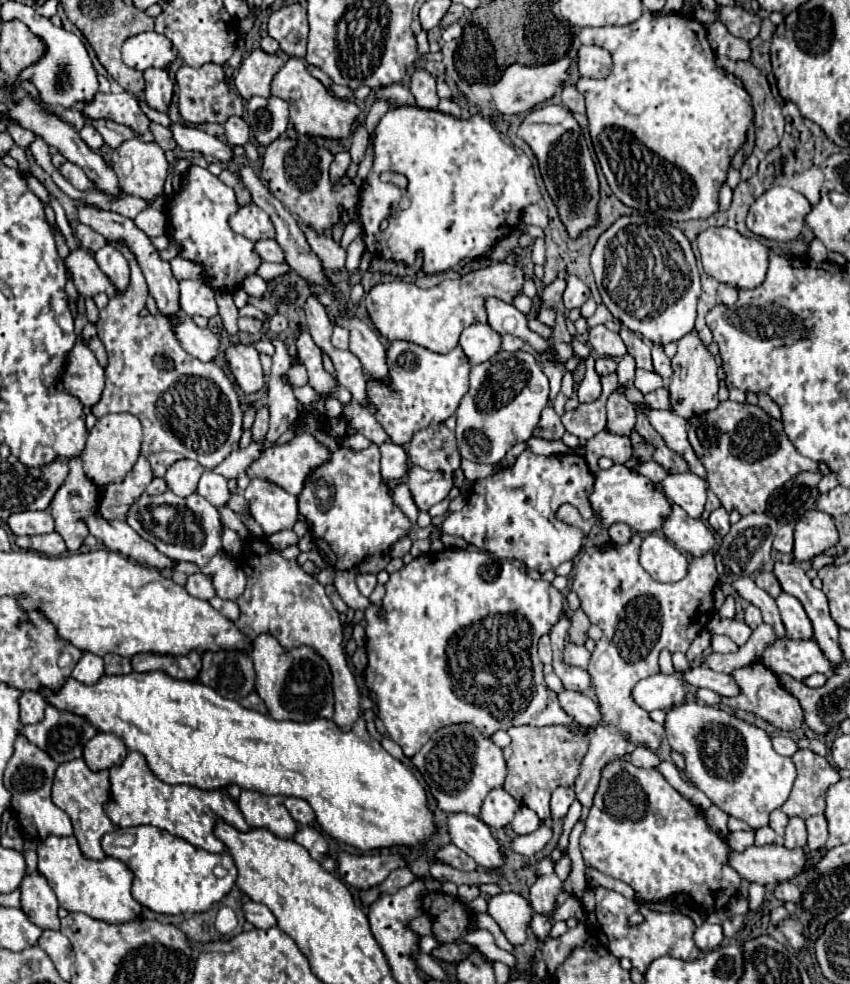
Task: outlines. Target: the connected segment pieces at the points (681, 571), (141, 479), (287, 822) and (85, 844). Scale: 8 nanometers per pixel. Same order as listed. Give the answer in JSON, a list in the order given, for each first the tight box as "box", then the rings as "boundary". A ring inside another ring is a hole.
[{"box":[640,533,688,583],"boundary":[[[650,533],[644,537],[640,549],[640,565],[650,573],[652,579],[662,583],[680,581],[688,571],[686,555],[660,533]]]},{"box":[98,455,152,521],"boundary":[[[140,455],[134,469],[126,475],[122,483],[112,483],[104,489],[98,513],[102,519],[120,519],[126,521],[126,515],[132,507],[132,503],[146,491],[146,487],[152,481],[152,469],[150,463]]]},{"box":[238,791,298,839],"boundary":[[[242,791],[238,807],[250,827],[264,827],[276,837],[292,839],[298,831],[298,823],[290,817],[286,807],[282,807],[284,797],[268,797],[256,791]]]},{"box":[52,759,114,859],"boundary":[[[72,759],[60,763],[54,773],[54,787],[52,787],[52,801],[60,807],[74,825],[74,837],[78,839],[80,851],[84,857],[90,859],[104,859],[104,851],[100,847],[100,839],[104,833],[114,831],[114,823],[108,819],[104,811],[104,803],[110,799],[110,779],[108,771],[90,771],[84,759]]]}]

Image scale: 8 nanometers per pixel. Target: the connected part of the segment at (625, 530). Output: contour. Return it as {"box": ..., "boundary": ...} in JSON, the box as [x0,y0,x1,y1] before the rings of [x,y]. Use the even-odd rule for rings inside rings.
{"box":[610,523,632,545],"boundary":[[[614,523],[610,529],[610,539],[618,545],[626,545],[630,541],[630,535],[632,535],[632,529],[626,525],[626,523]]]}

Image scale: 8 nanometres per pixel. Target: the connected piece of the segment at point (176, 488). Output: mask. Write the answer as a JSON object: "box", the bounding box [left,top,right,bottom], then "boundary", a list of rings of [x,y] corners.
{"box":[164,459,204,497],"boundary":[[[180,459],[178,463],[172,463],[168,467],[168,473],[164,477],[170,491],[174,491],[178,497],[188,497],[196,493],[198,479],[202,477],[204,467],[198,461]]]}

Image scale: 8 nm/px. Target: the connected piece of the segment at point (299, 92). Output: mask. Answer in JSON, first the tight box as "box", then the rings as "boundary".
{"box":[272,57,360,139],"boundary":[[[290,57],[284,67],[276,73],[272,81],[272,95],[288,101],[290,105],[290,121],[298,135],[314,135],[326,139],[346,139],[350,137],[354,123],[360,115],[360,107],[354,101],[334,97],[316,77],[306,69],[306,61],[300,57]]]}

